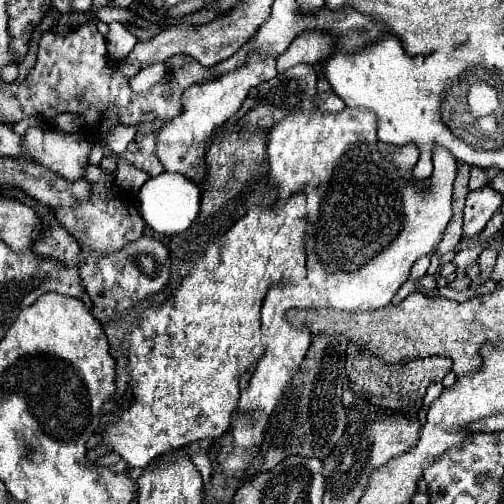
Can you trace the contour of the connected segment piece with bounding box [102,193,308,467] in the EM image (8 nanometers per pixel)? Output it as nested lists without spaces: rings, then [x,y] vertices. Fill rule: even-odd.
[[[294,193],[288,201],[284,203],[276,203],[274,207],[270,205],[268,211],[266,211],[266,205],[256,205],[252,207],[230,231],[226,231],[210,249],[208,253],[196,261],[196,265],[192,267],[190,275],[182,281],[178,293],[166,301],[162,307],[156,307],[156,309],[148,309],[148,313],[144,313],[144,317],[140,319],[140,327],[134,327],[132,333],[128,335],[126,339],[126,347],[124,347],[124,355],[128,359],[128,365],[126,365],[126,373],[130,377],[128,381],[128,389],[130,389],[130,407],[126,411],[122,411],[122,415],[118,417],[118,421],[108,427],[102,435],[102,445],[108,447],[110,451],[116,451],[130,467],[146,467],[154,457],[162,455],[164,451],[170,451],[170,449],[176,449],[176,447],[182,447],[182,445],[188,445],[188,443],[194,443],[194,441],[200,441],[200,439],[218,439],[224,435],[224,431],[228,429],[228,419],[232,415],[232,409],[236,407],[236,397],[240,393],[238,389],[238,379],[240,375],[254,363],[258,363],[258,359],[262,357],[264,353],[264,345],[262,345],[262,333],[260,333],[260,307],[262,307],[262,301],[264,301],[264,295],[268,291],[268,287],[272,283],[280,283],[280,281],[298,281],[302,277],[306,277],[306,219],[308,219],[308,213],[306,213],[306,197],[302,193]]]

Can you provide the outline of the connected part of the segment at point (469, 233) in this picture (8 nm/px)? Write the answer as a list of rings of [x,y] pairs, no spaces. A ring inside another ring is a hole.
[[[488,185],[470,191],[464,205],[464,237],[474,237],[482,233],[486,223],[498,211],[500,203],[502,203],[502,195]]]

